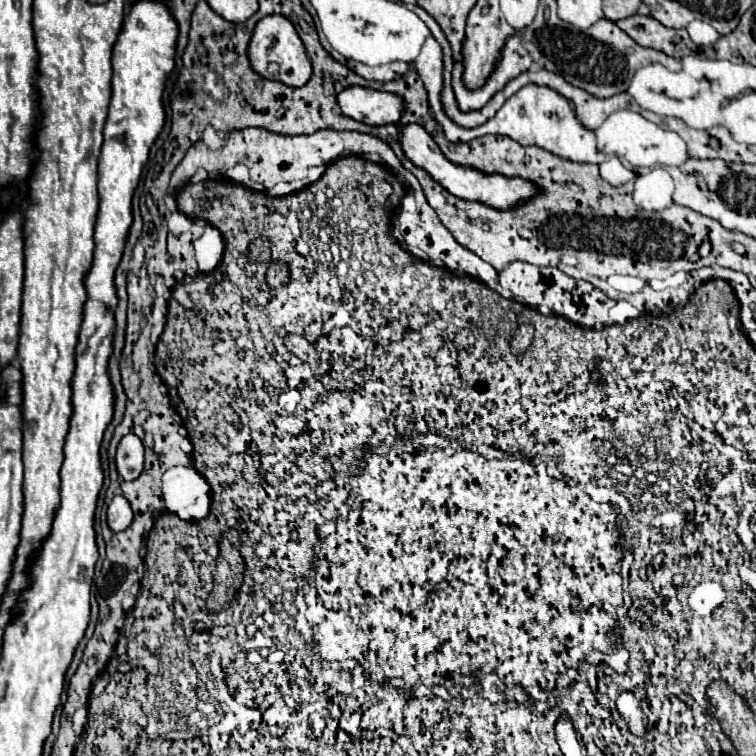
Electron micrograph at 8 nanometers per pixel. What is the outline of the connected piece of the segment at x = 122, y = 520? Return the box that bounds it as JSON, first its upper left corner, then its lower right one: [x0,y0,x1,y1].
[107,496,133,532]

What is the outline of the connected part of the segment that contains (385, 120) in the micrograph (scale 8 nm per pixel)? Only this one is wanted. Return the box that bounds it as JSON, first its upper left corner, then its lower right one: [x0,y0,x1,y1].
[337,86,403,126]

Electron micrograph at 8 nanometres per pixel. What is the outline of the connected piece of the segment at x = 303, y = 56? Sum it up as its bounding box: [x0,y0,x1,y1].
[247,14,313,86]

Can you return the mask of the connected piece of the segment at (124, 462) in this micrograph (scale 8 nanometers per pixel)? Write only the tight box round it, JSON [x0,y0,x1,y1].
[115,434,143,480]

